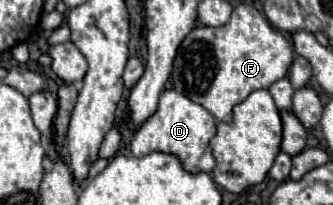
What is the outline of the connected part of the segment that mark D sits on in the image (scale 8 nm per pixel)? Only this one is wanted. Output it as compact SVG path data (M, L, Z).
M174 89L160 95L158 111L132 135L132 153L136 157L148 153L170 153L176 155L188 173L210 173L214 169L214 157L210 149L210 139L216 131L216 119L198 103L176 93Z

